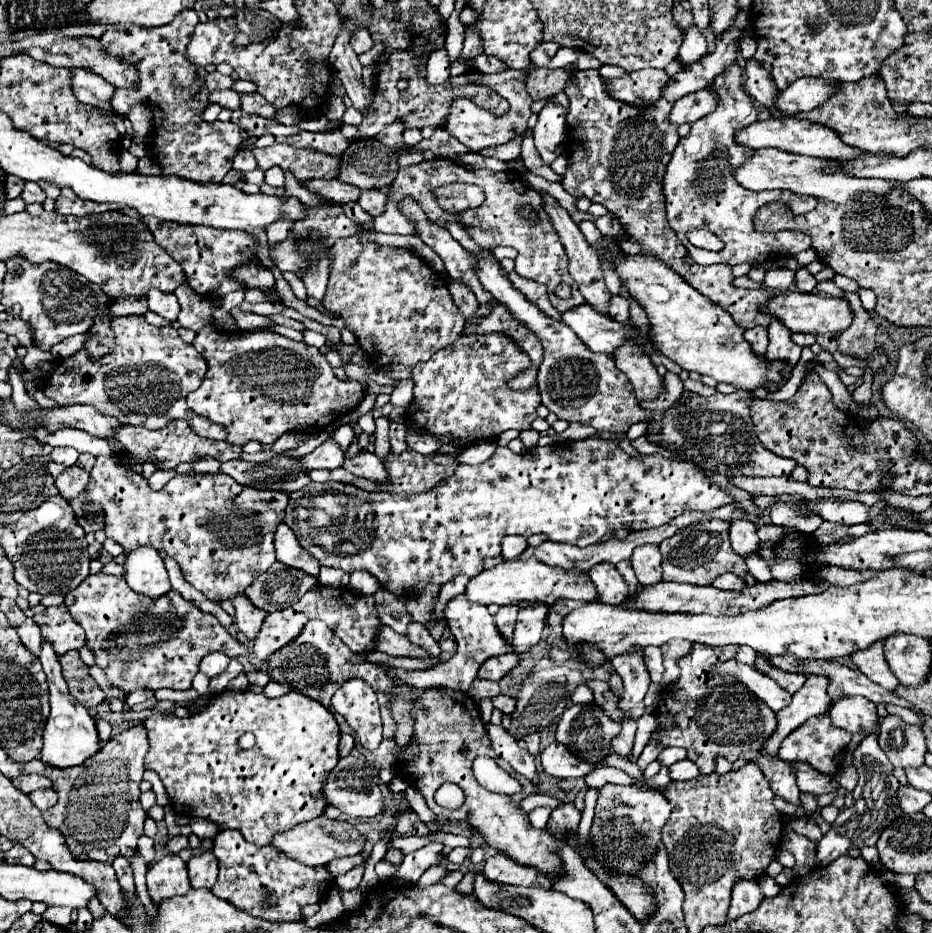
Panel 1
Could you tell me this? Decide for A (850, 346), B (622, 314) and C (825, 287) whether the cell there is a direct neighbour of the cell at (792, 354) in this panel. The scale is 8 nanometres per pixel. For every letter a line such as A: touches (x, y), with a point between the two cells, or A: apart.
A: apart
B: apart
C: apart

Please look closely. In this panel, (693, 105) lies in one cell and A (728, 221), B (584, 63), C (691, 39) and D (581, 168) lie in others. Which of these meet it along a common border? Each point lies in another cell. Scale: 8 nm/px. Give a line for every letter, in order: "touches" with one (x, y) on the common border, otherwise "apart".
A: touches (712, 110)
B: apart
C: apart
D: touches (679, 99)

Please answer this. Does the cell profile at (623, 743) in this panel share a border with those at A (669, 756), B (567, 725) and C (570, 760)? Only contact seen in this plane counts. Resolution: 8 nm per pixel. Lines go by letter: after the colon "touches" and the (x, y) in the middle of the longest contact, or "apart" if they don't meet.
A: apart
B: touches (614, 737)
C: apart

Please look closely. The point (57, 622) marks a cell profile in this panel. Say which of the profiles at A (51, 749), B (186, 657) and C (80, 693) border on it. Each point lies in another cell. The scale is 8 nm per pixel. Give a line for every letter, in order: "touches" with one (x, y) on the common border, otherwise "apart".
A: touches (51, 647)
B: touches (77, 622)
C: touches (68, 651)

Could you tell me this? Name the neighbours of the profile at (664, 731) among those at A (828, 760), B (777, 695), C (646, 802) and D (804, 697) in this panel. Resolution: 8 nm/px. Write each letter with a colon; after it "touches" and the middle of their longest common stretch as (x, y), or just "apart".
A: touches (785, 759)
B: touches (740, 683)
C: apart
D: touches (770, 736)

